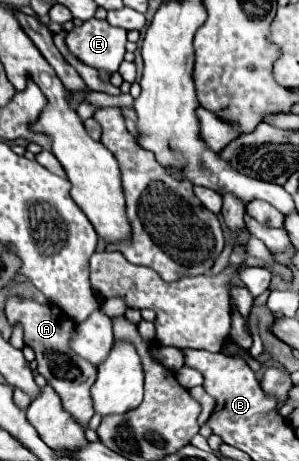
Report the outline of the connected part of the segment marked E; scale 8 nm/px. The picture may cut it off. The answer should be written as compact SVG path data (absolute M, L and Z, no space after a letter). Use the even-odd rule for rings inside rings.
M92 18L66 34L66 46L70 54L86 66L112 76L126 54L126 30L114 28L106 20Z

